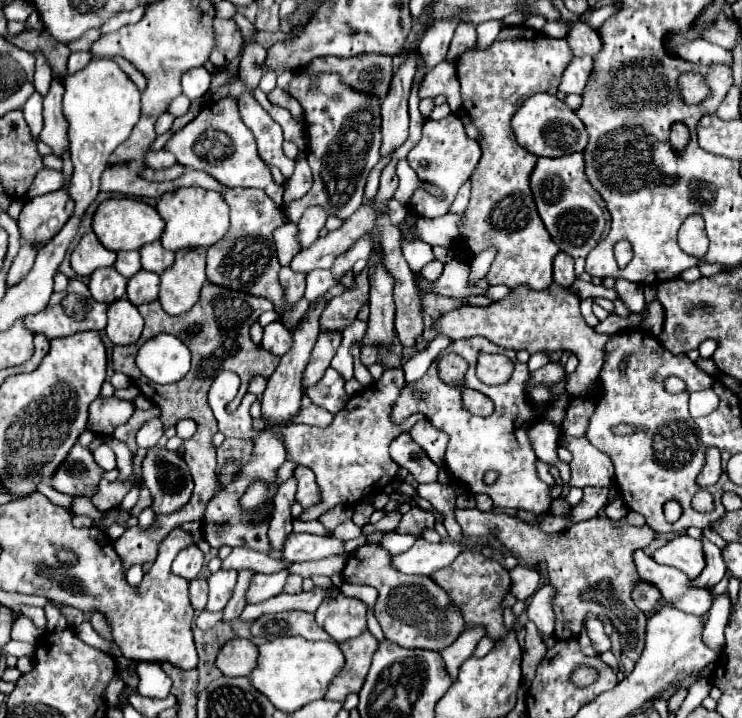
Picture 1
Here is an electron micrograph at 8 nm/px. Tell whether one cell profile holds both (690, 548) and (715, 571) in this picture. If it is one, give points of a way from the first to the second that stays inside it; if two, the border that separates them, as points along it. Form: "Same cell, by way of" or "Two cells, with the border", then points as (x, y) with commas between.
Two cells, with the border (690, 580), (693, 580), (695, 579), (695, 577), (698, 577), (703, 572), (703, 569), (706, 565), (704, 545), (702, 544), (702, 540)

